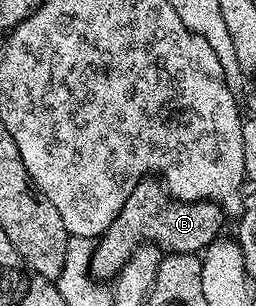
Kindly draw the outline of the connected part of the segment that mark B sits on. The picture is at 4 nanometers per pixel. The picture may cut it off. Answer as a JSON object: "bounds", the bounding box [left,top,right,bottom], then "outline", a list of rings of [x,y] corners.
{"bounds":[90,178,224,277],"outline":[[[147,178],[139,182],[136,190],[128,194],[128,202],[116,214],[108,230],[97,237],[94,252],[90,255],[90,270],[95,277],[113,277],[124,266],[124,262],[142,244],[157,244],[163,253],[201,253],[223,235],[224,213],[211,200],[184,202],[176,200],[166,191],[161,179]]]}

